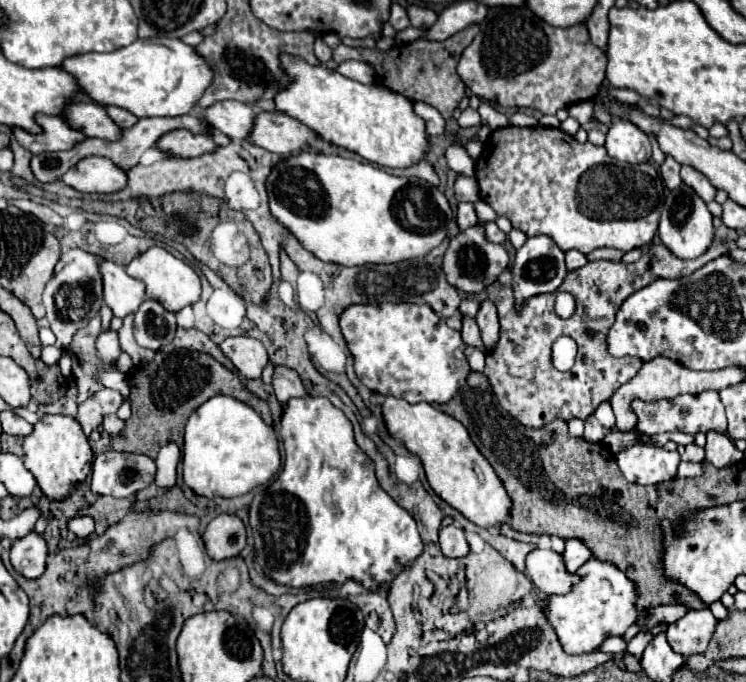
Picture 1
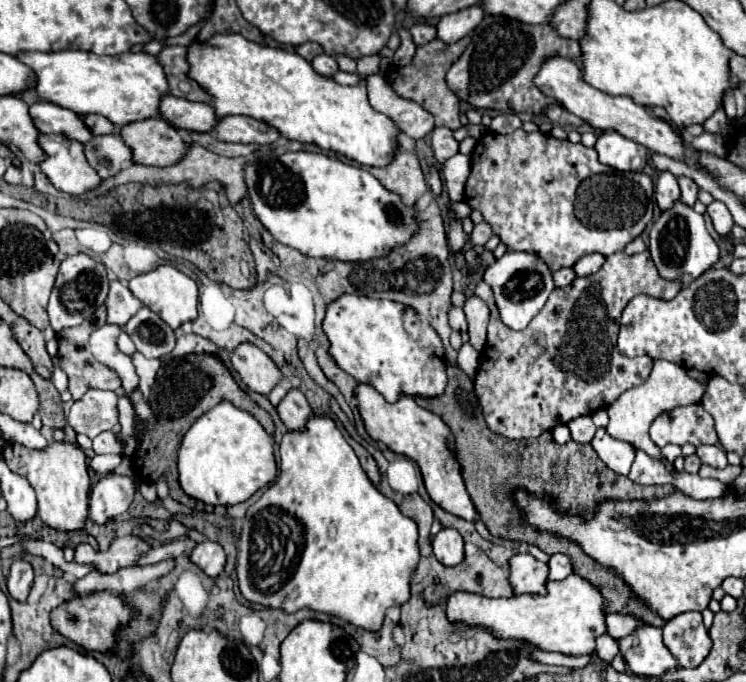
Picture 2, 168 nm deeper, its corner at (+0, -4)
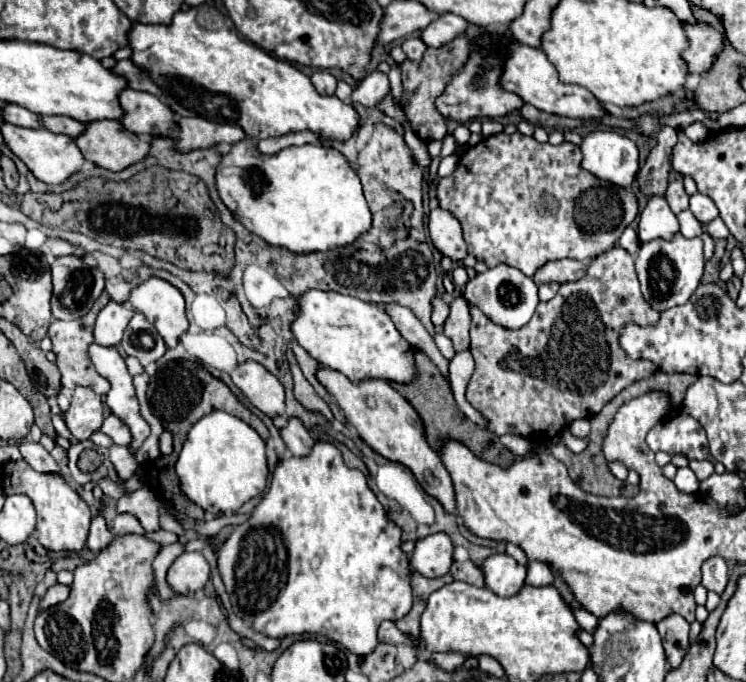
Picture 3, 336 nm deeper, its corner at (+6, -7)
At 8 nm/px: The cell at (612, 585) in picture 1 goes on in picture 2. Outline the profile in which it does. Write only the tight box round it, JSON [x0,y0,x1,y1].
[447,574,605,656]

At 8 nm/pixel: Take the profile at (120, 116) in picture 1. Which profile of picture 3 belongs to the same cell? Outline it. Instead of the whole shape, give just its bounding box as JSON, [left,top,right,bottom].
[45,115,85,139]

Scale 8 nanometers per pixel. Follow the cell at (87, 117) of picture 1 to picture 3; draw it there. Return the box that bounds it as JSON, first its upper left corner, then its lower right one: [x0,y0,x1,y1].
[3,105,41,129]

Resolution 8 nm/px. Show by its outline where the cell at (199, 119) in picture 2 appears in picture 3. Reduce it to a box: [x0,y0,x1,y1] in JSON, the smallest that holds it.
[119,89,177,135]

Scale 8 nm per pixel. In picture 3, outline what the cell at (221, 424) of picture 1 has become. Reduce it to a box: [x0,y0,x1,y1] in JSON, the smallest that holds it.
[175,411,267,511]

